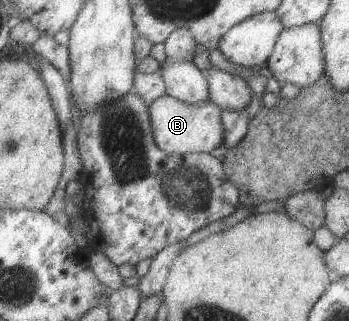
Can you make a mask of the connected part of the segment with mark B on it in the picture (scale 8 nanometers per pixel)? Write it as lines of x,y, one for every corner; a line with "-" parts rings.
166,95
151,105
151,113
159,147
169,154
210,153
216,148
226,146
228,131
224,121
225,110
212,99
193,105

